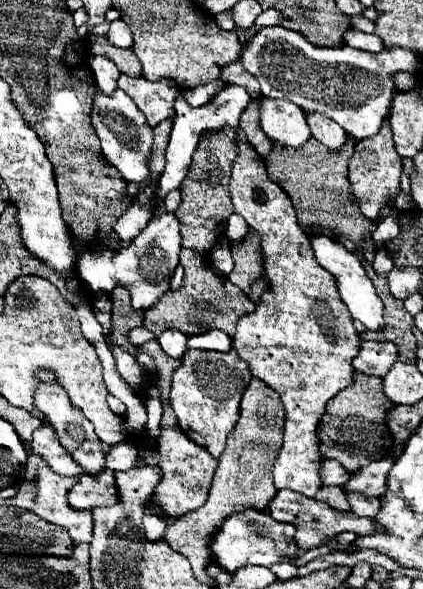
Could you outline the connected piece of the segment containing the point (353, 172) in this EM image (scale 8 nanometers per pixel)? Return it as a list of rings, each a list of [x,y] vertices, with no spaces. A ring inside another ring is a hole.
[[[386,118],[376,136],[356,142],[354,156],[348,162],[348,178],[352,182],[352,194],[356,196],[360,210],[366,218],[374,220],[380,214],[380,210],[392,206],[396,194],[400,194],[400,176],[402,176],[402,172],[398,172],[400,166],[402,166],[402,158],[394,148],[390,118]]]

